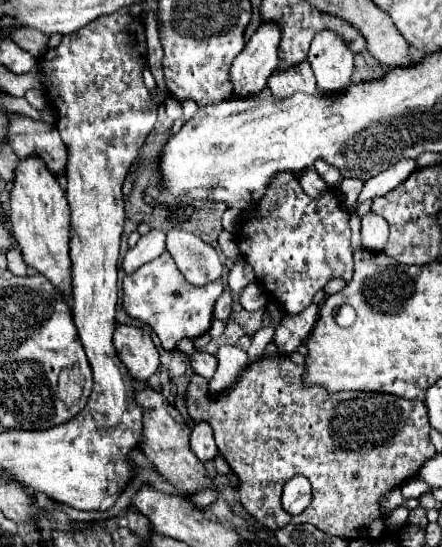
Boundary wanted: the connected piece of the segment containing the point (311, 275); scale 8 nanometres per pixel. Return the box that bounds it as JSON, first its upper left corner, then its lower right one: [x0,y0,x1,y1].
[239,174,353,314]

